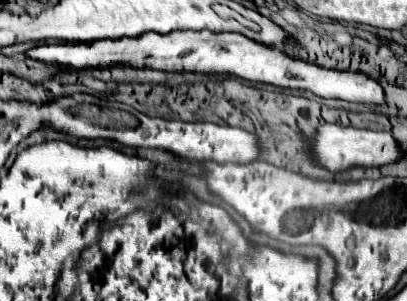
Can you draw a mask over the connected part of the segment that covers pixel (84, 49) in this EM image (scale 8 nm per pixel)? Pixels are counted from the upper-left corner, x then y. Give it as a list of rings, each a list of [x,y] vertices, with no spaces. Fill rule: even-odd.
[[[209,30],[193,32],[169,32],[157,34],[149,32],[139,38],[121,38],[121,40],[95,40],[95,42],[65,42],[65,44],[43,44],[27,52],[29,58],[41,60],[47,64],[71,66],[75,70],[85,68],[109,68],[109,66],[131,66],[131,68],[149,68],[161,72],[197,72],[197,74],[233,74],[243,80],[273,84],[279,88],[291,90],[309,90],[321,98],[337,98],[349,102],[385,102],[383,88],[367,78],[361,72],[337,72],[325,70],[303,60],[289,58],[277,48],[261,48],[253,44],[247,36],[241,34],[215,34]]]

